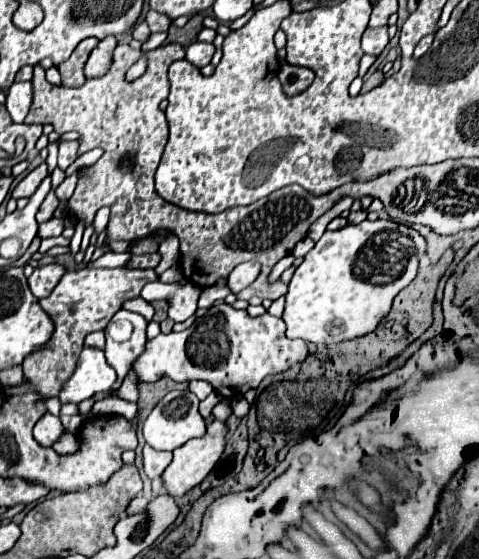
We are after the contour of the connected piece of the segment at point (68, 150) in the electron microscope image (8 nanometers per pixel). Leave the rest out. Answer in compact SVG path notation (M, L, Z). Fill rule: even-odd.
M50 134L50 142L58 142L58 168L66 170L78 158L78 140L60 140L58 134Z

